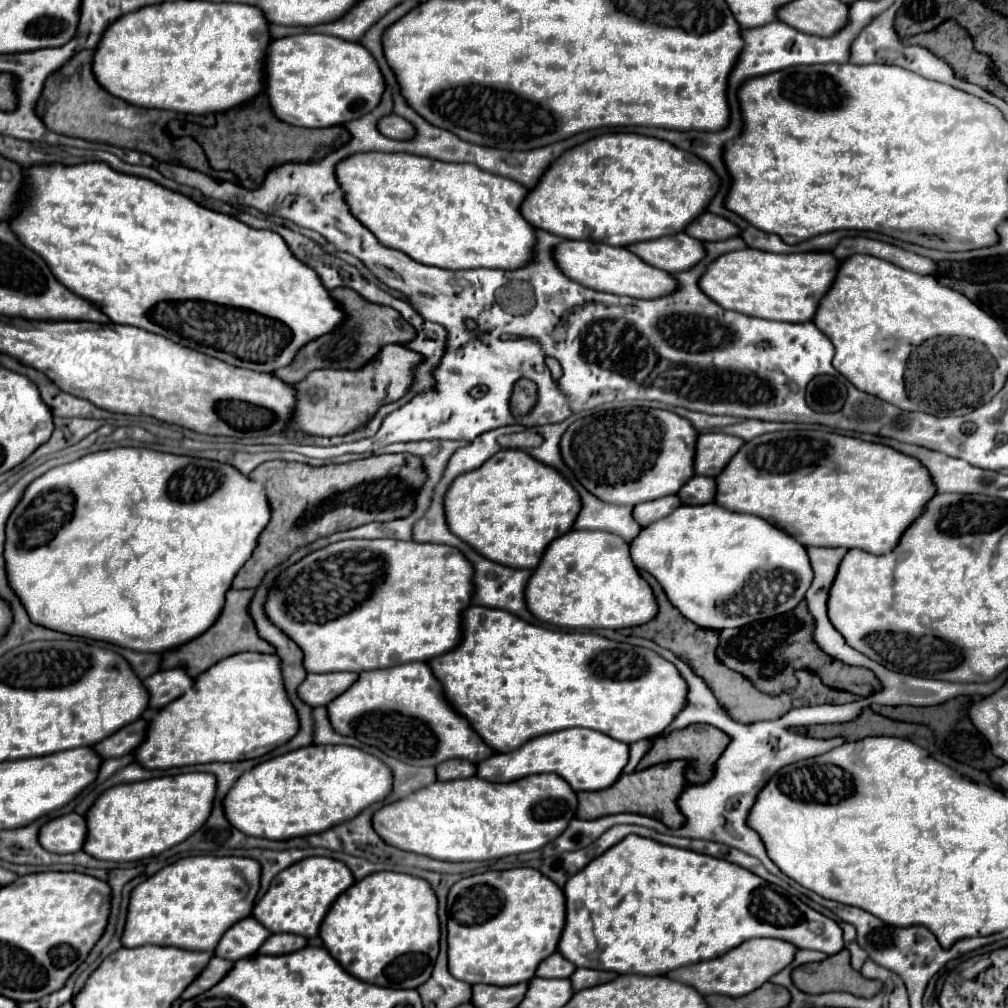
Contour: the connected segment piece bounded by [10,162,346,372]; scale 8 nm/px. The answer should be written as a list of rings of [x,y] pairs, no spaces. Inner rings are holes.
[[[90,162],[90,164],[78,164],[78,166],[50,166],[50,170],[26,170],[26,176],[28,176],[26,178],[26,204],[24,204],[24,210],[16,214],[16,218],[10,220],[10,228],[26,242],[26,246],[30,246],[30,250],[34,250],[36,254],[42,254],[50,270],[54,270],[54,276],[62,284],[66,284],[66,288],[94,302],[96,306],[100,306],[100,310],[116,324],[130,324],[130,326],[166,336],[182,346],[188,346],[192,350],[198,350],[202,354],[214,356],[218,360],[224,360],[240,368],[250,368],[256,372],[274,372],[278,368],[288,366],[304,344],[338,328],[342,320],[346,318],[346,312],[338,306],[338,302],[334,302],[330,292],[322,286],[322,280],[316,274],[316,270],[300,262],[290,252],[284,238],[272,230],[256,230],[234,216],[208,210],[184,194],[162,188],[160,184],[140,178],[140,176],[128,176],[128,174],[116,172],[102,162]]]

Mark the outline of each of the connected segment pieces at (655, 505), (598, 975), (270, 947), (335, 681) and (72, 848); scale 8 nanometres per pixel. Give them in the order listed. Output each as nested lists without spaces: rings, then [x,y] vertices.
[[[664,496],[658,500],[650,500],[650,502],[642,502],[634,506],[634,520],[640,526],[648,526],[650,522],[656,522],[664,516],[668,516],[674,508],[678,508],[682,502],[676,496]]]
[[[578,968],[570,980],[572,980],[574,990],[578,992],[578,990],[584,990],[584,988],[592,988],[592,986],[598,986],[598,984],[606,984],[606,982],[614,980],[616,976],[618,976],[618,974],[614,974],[614,972],[590,970],[590,968]]]
[[[272,934],[262,946],[260,946],[260,954],[290,954],[296,950],[302,950],[308,944],[308,938],[298,936],[298,934]]]
[[[332,672],[332,674],[308,674],[298,686],[298,696],[312,708],[326,706],[336,696],[352,686],[356,680],[354,672]]]
[[[76,812],[48,820],[38,832],[38,842],[44,846],[44,850],[56,854],[78,852],[84,840],[86,840],[86,820]]]

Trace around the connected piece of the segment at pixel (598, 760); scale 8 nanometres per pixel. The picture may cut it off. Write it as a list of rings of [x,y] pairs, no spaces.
[[[566,728],[562,732],[542,734],[534,740],[528,740],[520,750],[506,754],[492,754],[490,758],[476,764],[476,776],[490,782],[512,782],[524,778],[526,774],[554,772],[562,776],[572,790],[602,790],[616,782],[622,768],[628,762],[628,744],[612,740],[602,732],[588,728]]]

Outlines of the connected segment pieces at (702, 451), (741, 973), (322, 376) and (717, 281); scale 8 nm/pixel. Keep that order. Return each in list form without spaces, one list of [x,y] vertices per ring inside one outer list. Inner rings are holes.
[[[700,434],[694,448],[694,474],[716,477],[718,470],[722,470],[722,466],[726,466],[734,452],[738,452],[738,446],[742,446],[742,440],[730,434]]]
[[[754,938],[754,940],[742,942],[740,946],[732,948],[724,956],[718,956],[718,958],[706,960],[706,962],[698,962],[698,964],[686,966],[686,968],[678,968],[674,972],[668,972],[666,976],[672,980],[678,980],[678,982],[684,982],[688,986],[694,986],[704,996],[708,996],[708,994],[744,996],[744,994],[754,992],[764,982],[768,982],[774,974],[778,974],[782,968],[786,968],[794,960],[796,950],[798,948],[786,940]],[[714,990],[720,990],[720,992],[714,992]]]
[[[388,344],[360,370],[314,370],[310,378],[294,384],[298,400],[290,426],[314,436],[350,434],[368,424],[380,406],[400,400],[414,382],[414,368],[422,362],[422,354],[400,344]]]
[[[742,248],[734,252],[726,252],[718,256],[714,262],[710,262],[704,270],[704,274],[698,280],[698,286],[702,286],[702,292],[718,302],[726,310],[742,312],[756,318],[766,320],[780,320],[780,322],[808,322],[814,318],[814,312],[818,308],[820,298],[830,290],[834,282],[834,274],[838,270],[840,262],[830,252],[804,252],[804,254],[772,254],[762,252],[754,248]]]

